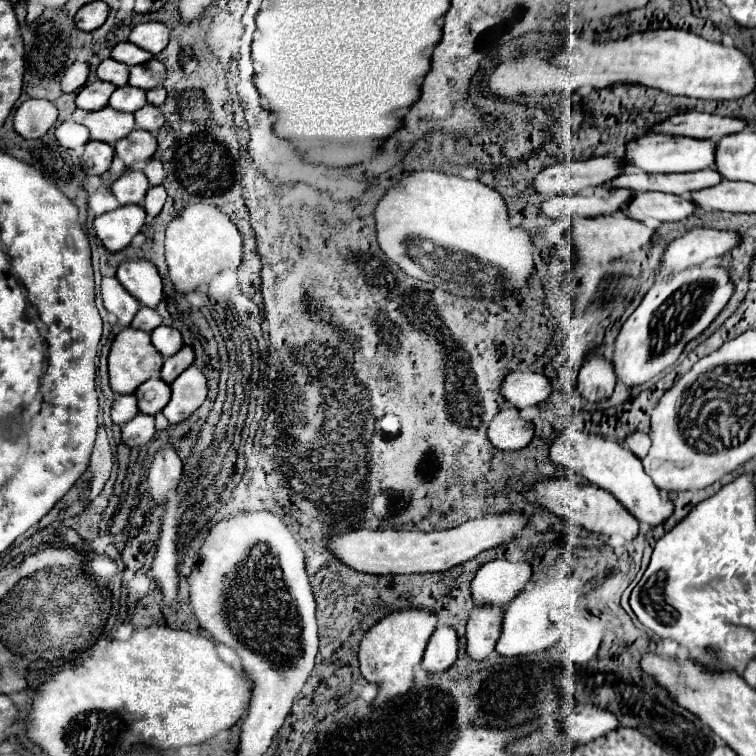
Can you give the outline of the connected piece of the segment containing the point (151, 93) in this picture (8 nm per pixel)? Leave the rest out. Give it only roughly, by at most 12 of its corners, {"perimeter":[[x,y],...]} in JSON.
{"perimeter":[[164,86],[152,88],[146,92],[148,102],[162,106],[166,100]]}

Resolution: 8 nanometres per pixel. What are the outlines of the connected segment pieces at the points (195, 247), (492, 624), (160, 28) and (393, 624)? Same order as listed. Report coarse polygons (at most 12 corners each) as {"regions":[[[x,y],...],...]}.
{"regions":[[[188,204],[166,228],[180,294],[242,258],[238,228],[212,204]],[[476,604],[468,624],[468,654],[484,660],[502,632],[504,610]],[[144,22],[130,42],[158,56],[170,30],[162,22]],[[428,608],[378,620],[360,640],[374,704],[410,690],[438,622]]]}

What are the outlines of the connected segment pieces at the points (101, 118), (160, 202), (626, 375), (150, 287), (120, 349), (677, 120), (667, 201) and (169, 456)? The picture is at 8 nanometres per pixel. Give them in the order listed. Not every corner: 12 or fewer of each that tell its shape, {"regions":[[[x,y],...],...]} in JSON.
{"regions":[[[110,106],[76,110],[72,118],[90,140],[114,144],[134,130],[134,114]],[[164,186],[148,188],[144,210],[150,216],[158,216],[164,200]],[[724,266],[656,280],[616,338],[634,388],[672,366],[726,308]],[[148,260],[122,262],[116,278],[142,306],[160,304],[162,280]],[[124,328],[108,356],[118,394],[160,378],[162,354],[150,334]],[[704,112],[678,114],[656,132],[722,140],[742,132],[742,118]],[[636,194],[624,212],[634,220],[676,222],[694,214],[688,196]],[[174,448],[156,452],[148,494],[162,506],[178,488],[182,460]]]}

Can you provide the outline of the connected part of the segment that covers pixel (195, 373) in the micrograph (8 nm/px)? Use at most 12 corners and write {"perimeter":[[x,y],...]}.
{"perimeter":[[188,368],[172,384],[162,410],[170,424],[186,420],[206,400],[200,368]]}

